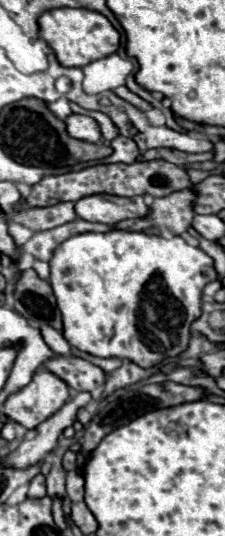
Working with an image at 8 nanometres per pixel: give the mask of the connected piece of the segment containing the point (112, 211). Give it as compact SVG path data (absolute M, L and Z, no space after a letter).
M112 194L84 196L74 204L74 210L82 220L104 222L104 224L116 224L126 218L140 218L148 212L142 196L122 198Z

